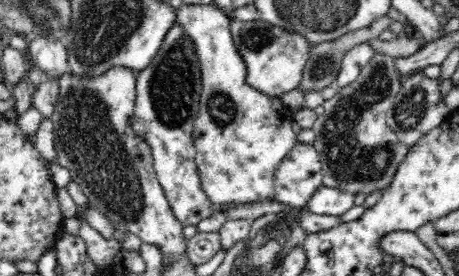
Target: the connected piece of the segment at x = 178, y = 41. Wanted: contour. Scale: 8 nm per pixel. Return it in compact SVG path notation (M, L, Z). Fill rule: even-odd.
M176 24L168 31L160 52L152 63L141 70L137 76L137 100L132 128L149 145L153 154L153 167L164 189L172 213L182 228L196 226L200 220L216 216L221 220L256 220L261 216L278 213L296 213L296 221L307 233L330 230L340 224L338 215L319 215L303 208L293 208L282 204L275 198L246 204L226 204L223 208L215 208L201 185L195 163L196 149L193 145L195 120L198 118L202 80L195 62L194 47L185 38L184 31Z

